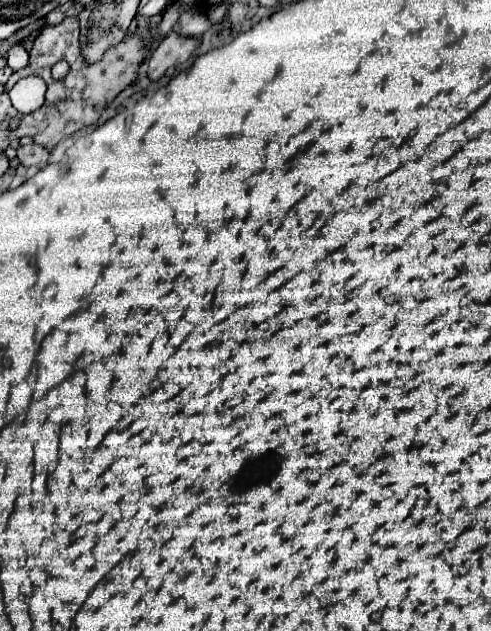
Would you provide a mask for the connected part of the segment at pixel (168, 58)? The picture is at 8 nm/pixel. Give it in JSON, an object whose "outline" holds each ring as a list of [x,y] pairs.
{"outline":[[[170,32],[148,60],[148,78],[156,82],[158,78],[164,76],[166,68],[186,62],[192,56],[194,48],[196,48],[196,40]]]}

